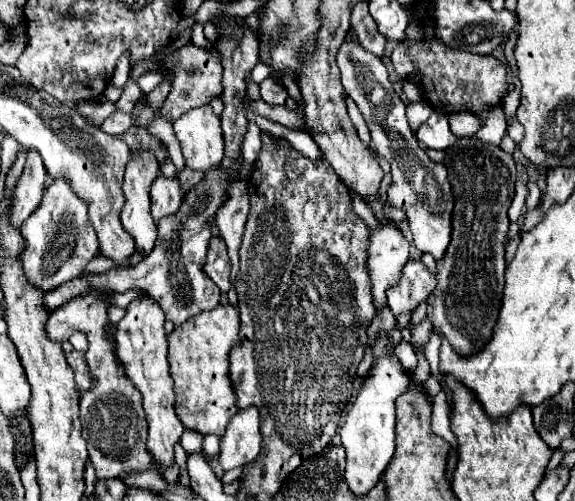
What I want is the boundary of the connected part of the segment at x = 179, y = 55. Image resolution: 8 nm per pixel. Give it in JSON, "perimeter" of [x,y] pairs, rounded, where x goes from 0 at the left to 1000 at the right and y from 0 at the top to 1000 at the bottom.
{"perimeter":[[[325,84],[322,92],[308,96],[304,104],[290,108],[283,116],[280,136],[285,140],[301,140],[301,180],[294,184],[283,216],[280,216],[280,232],[294,244],[304,244],[311,232],[318,232],[325,220],[343,216],[343,212],[357,212],[363,208],[367,196],[384,192],[388,176],[384,176],[384,148],[388,148],[388,128],[381,104],[374,96],[360,100],[360,96],[346,96],[336,84]]]}

